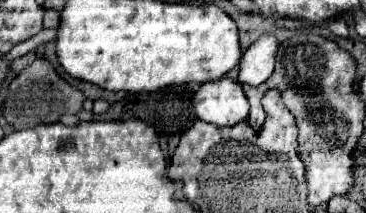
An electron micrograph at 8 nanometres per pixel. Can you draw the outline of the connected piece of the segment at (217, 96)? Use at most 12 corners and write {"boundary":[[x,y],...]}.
{"boundary":[[227,76],[201,84],[203,122],[235,126],[249,116],[243,86]]}

